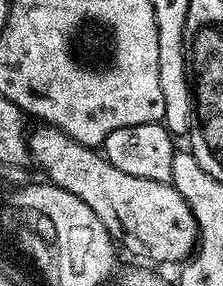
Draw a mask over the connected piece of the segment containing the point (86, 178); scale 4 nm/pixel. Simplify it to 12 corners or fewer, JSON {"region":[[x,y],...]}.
{"region":[[46,124],[32,164],[110,238],[184,262],[197,220],[173,184],[127,175]]}

